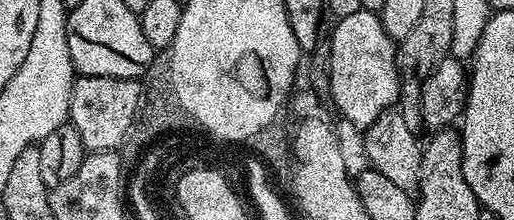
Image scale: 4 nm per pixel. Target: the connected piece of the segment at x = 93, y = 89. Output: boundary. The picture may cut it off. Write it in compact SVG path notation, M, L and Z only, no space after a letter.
M78 76L70 95L70 119L80 134L84 146L90 152L107 152L108 145L114 144L126 131L131 113L142 101L143 94L137 84L128 78L100 78L99 76Z

